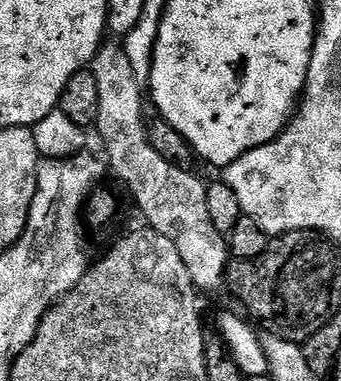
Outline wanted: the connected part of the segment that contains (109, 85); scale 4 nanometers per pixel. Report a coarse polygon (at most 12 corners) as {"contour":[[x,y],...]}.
{"contour":[[133,58],[90,64],[105,160],[195,288],[223,284],[207,184],[150,144]]}

